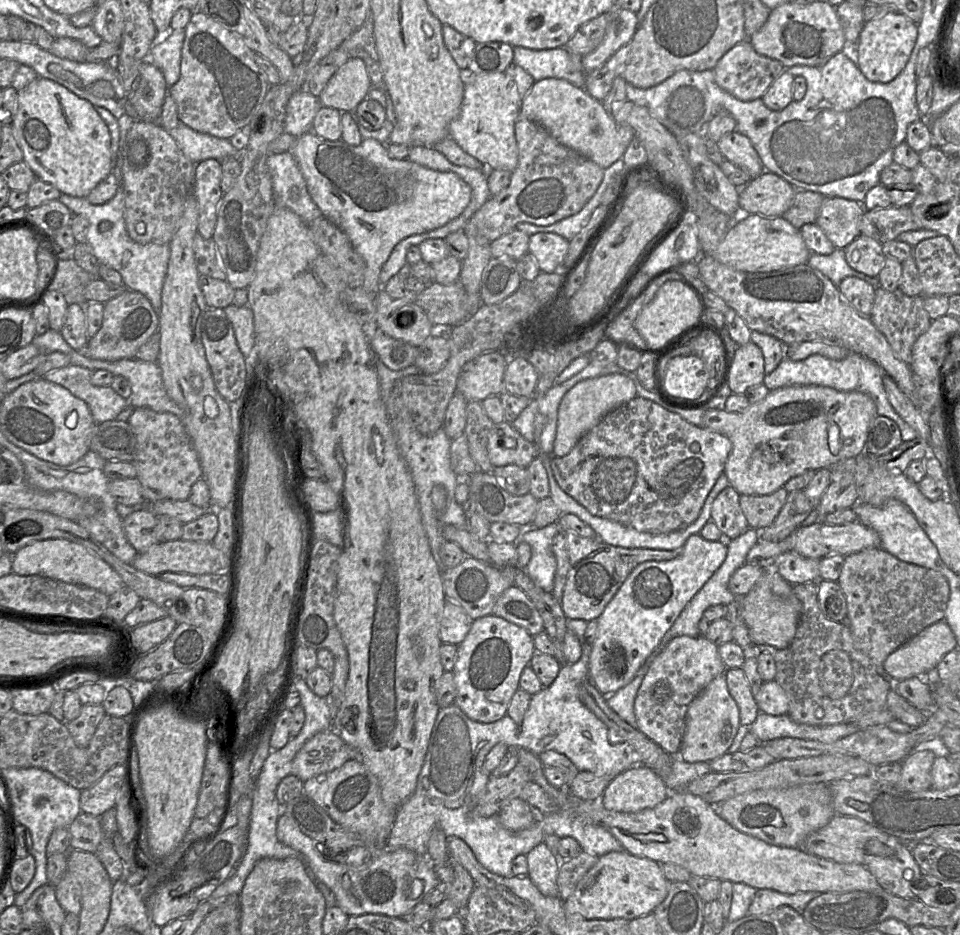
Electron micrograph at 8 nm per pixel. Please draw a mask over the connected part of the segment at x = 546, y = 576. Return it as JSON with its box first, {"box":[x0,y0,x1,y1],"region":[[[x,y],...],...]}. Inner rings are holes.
{"box":[515,523,561,593],"region":[[[552,523],[543,528],[528,527],[524,529],[518,541],[515,543],[526,542],[530,545],[532,556],[528,565],[525,567],[525,573],[546,592],[552,593],[554,589],[554,579],[557,569],[557,562],[552,550],[552,541],[554,537],[561,532],[558,523]]]}

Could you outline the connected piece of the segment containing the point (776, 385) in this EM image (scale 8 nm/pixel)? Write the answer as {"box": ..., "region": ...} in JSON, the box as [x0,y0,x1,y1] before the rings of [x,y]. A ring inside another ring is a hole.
{"box":[763,353,917,441],"region":[[[850,353],[841,360],[814,354],[801,361],[784,358],[772,373],[765,375],[763,384],[769,391],[789,386],[818,385],[843,392],[859,391],[868,394],[876,404],[877,414],[890,418],[898,425],[902,441],[913,440],[917,437],[916,431],[901,418],[887,399],[882,383],[884,374],[884,371],[876,363],[857,353]]]}

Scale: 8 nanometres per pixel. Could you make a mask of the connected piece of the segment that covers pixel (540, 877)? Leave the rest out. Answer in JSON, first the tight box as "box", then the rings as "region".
{"box":[527,843,560,897],"region":[[[540,843],[527,854],[528,876],[537,889],[547,897],[559,897],[557,877],[560,859],[549,847]]]}

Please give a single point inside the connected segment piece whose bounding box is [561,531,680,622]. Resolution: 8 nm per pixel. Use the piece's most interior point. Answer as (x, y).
(597, 570)

